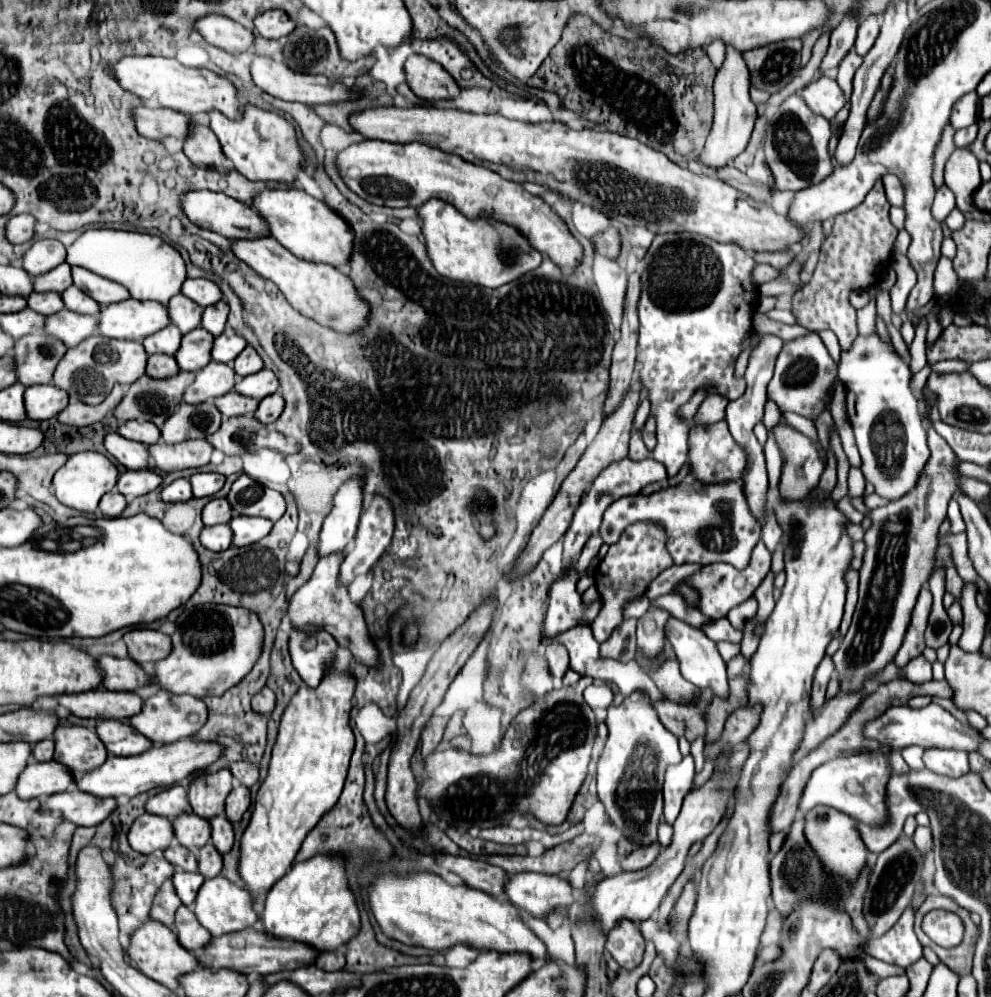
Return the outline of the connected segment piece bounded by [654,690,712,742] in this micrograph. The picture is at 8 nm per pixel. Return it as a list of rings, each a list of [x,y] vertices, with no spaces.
[[[700,692],[700,698],[692,704],[678,704],[670,700],[654,702],[660,722],[676,736],[684,736],[688,742],[694,742],[698,736],[706,734],[704,710],[712,702],[712,692]]]

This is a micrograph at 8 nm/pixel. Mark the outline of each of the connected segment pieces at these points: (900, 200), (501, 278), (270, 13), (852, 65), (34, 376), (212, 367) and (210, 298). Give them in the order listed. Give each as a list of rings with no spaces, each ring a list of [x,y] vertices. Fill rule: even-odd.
[[[896,174],[884,176],[884,188],[886,188],[886,198],[892,206],[904,206],[904,184]]]
[[[428,200],[420,210],[422,232],[426,238],[428,256],[436,270],[452,280],[472,282],[486,288],[500,288],[526,272],[540,266],[542,254],[530,248],[528,240],[518,234],[512,226],[496,222],[488,216],[470,220],[462,216],[454,206],[440,200]]]
[[[266,10],[256,20],[256,32],[264,38],[284,38],[288,36],[296,24],[284,10]]]
[[[850,50],[850,52],[842,58],[842,62],[840,62],[840,66],[838,66],[838,76],[836,76],[836,80],[840,82],[842,92],[846,94],[846,100],[850,100],[850,94],[852,94],[852,78],[854,78],[854,72],[858,70],[860,62],[862,62],[862,58],[856,56],[854,50]]]
[[[30,334],[14,344],[16,372],[24,386],[50,384],[58,362],[66,354],[66,344],[50,334]]]
[[[210,362],[196,374],[196,382],[184,392],[184,402],[200,404],[204,400],[212,400],[216,396],[228,394],[236,384],[236,372],[232,364]]]
[[[188,278],[182,286],[182,294],[186,294],[188,298],[192,298],[194,302],[198,302],[204,308],[222,300],[220,286],[208,278],[196,278],[196,280]]]

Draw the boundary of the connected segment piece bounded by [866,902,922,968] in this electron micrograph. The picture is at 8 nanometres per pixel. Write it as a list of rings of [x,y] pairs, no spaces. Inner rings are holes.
[[[910,902],[900,920],[882,938],[870,940],[866,944],[868,954],[902,968],[908,968],[912,962],[916,962],[922,956],[922,946],[914,934],[914,914],[916,910]]]

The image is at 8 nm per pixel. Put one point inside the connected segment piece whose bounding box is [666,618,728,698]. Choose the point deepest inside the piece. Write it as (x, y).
(700, 663)

